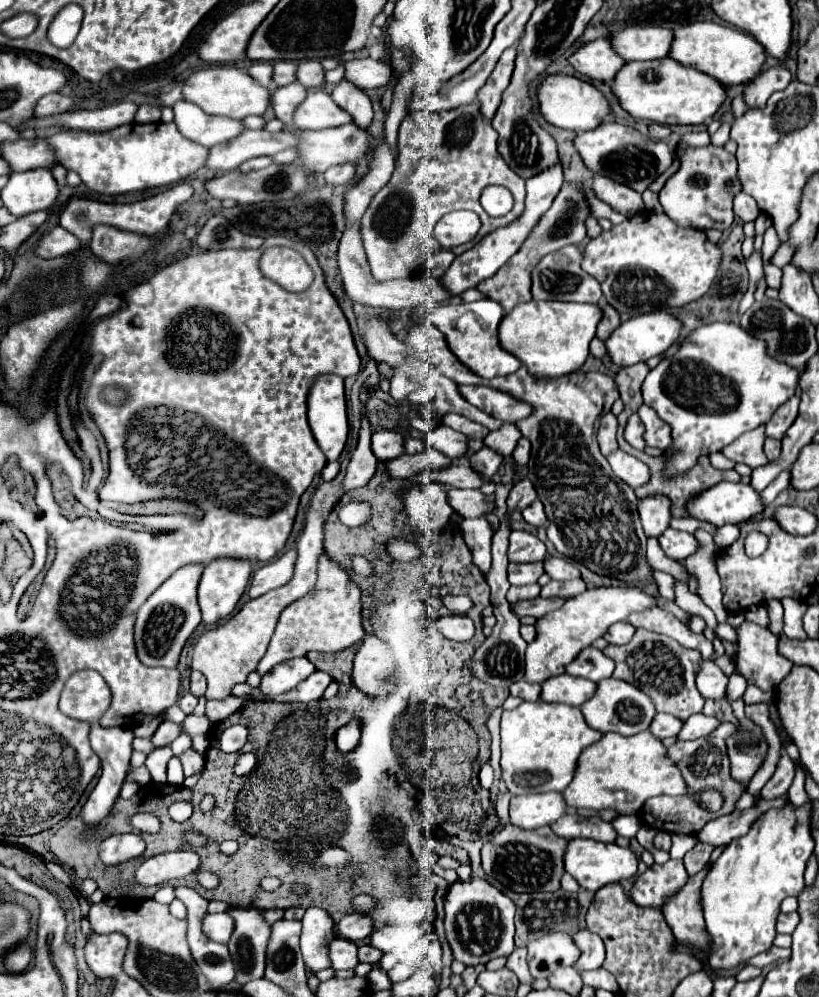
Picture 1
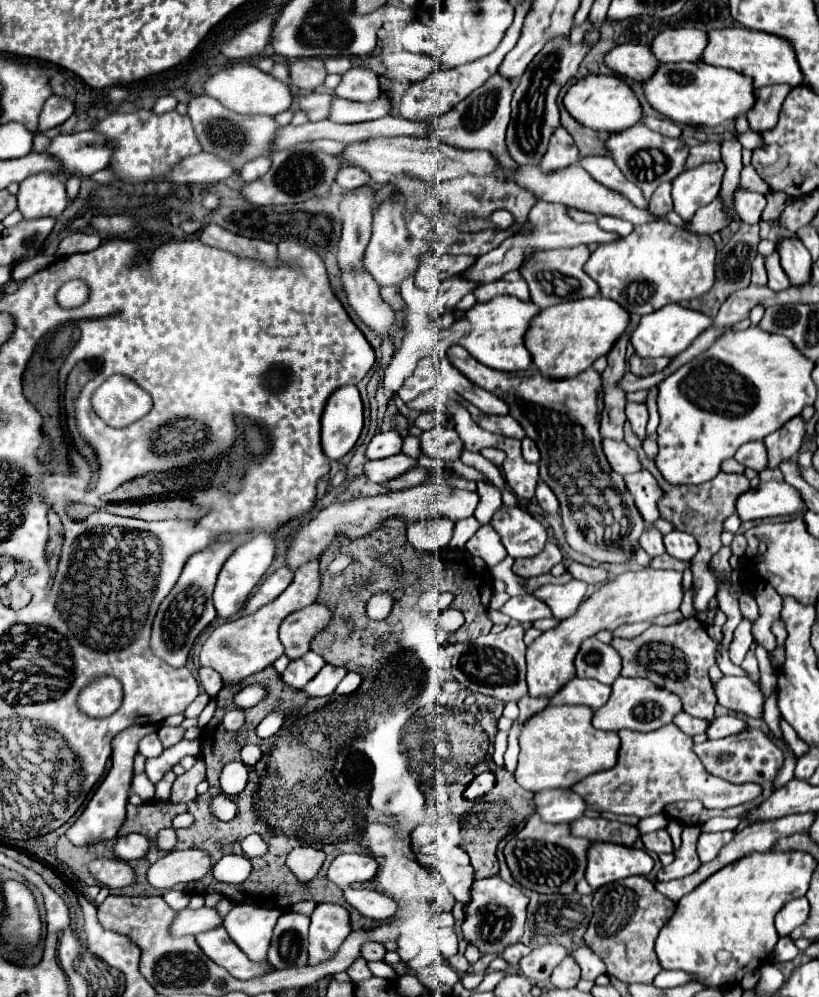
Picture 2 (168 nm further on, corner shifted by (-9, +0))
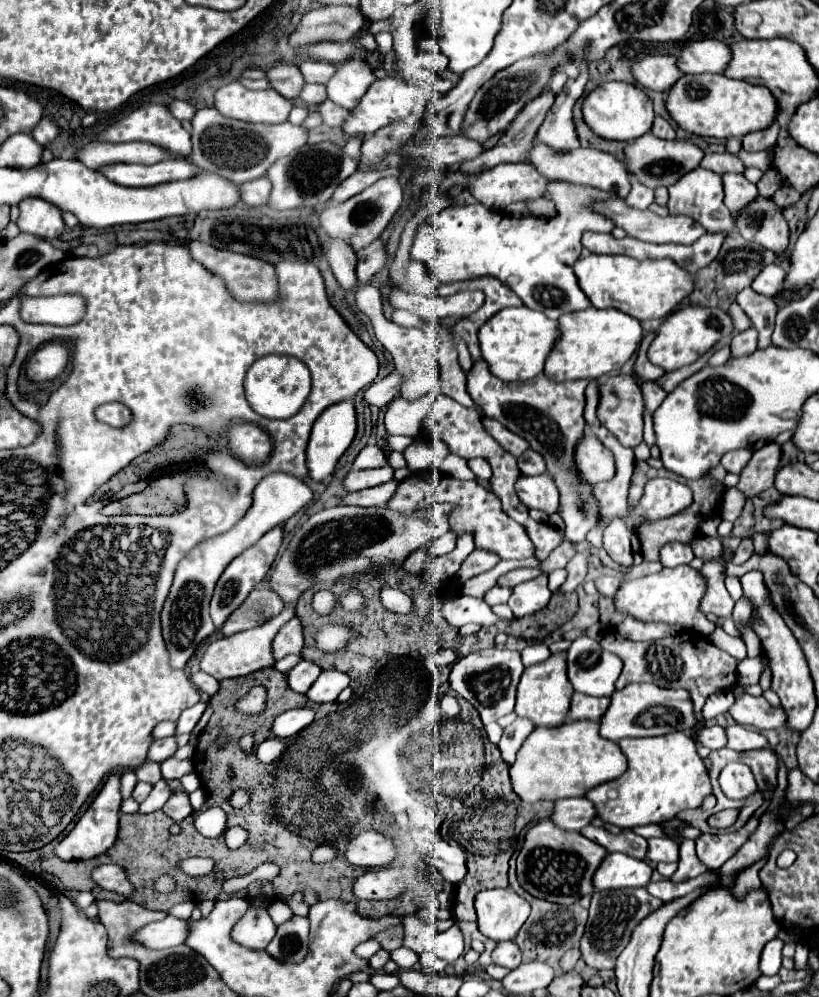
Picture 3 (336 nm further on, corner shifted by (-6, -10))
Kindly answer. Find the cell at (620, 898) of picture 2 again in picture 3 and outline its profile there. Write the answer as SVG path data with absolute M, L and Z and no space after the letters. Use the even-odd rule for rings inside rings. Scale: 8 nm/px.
M612 889L612 891L594 891L592 893L592 903L590 903L590 917L586 923L586 931L584 931L584 941L580 941L580 949L584 947L584 961L586 965L594 967L594 969L614 969L616 965L616 955L620 955L620 951L626 947L626 943L630 941L630 935L634 931L634 927L654 909L658 909L662 905L660 899L648 895L646 889Z

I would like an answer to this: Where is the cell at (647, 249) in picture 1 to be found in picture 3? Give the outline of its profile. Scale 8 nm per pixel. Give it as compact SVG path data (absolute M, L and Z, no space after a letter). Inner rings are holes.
M588 255L574 263L574 273L580 289L590 299L592 307L614 307L640 321L666 317L682 299L692 293L692 275L670 259L638 261L628 255Z

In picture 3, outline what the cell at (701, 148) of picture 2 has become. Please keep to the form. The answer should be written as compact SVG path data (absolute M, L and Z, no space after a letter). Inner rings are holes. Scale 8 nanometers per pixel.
M708 153L700 167L706 167L710 171L716 171L720 175L724 173L744 173L744 163L738 155L730 155L730 153Z

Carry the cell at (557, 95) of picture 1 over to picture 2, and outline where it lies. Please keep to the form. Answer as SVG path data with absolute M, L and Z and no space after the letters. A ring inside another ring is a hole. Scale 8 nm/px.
M587 75L577 79L565 93L563 105L569 111L569 115L581 125L607 133L617 133L627 127L633 127L635 123L639 123L643 115L641 105L633 95L633 91L627 87L627 83L621 77L615 75Z

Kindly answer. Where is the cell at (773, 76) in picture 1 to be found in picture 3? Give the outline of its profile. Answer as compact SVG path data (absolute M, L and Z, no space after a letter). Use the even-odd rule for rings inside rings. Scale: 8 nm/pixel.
M774 123L766 131L756 131L756 133L744 135L742 137L742 149L744 151L766 151L766 149L772 149L776 145L778 131L780 131L780 127L778 127L778 123Z

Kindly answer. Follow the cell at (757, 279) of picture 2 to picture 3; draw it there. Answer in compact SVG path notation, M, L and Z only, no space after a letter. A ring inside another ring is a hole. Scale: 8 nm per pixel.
M750 287L738 293L738 305L742 307L742 311L750 317L750 321L754 323L754 329L758 331L758 349L770 347L770 335L772 335L772 327L774 327L774 319L778 313L778 307L774 303L774 299L764 297L760 293L754 293Z

